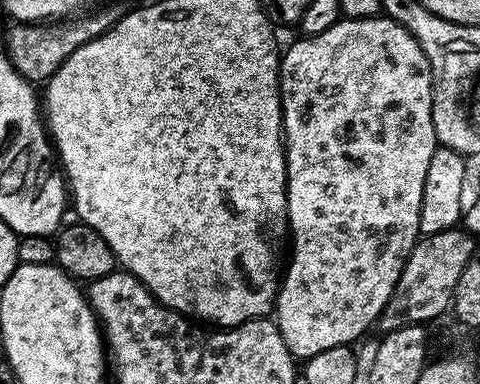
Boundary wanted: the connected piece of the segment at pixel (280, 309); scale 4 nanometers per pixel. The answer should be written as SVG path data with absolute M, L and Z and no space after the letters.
M386 16L377 18L343 18L337 24L333 24L333 28L325 28L325 32L299 36L299 39L297 39L288 50L284 49L282 51L279 64L279 103L281 104L281 112L283 113L283 144L287 151L287 225L289 227L289 242L291 238L291 263L288 264L287 270L285 266L285 269L282 271L279 288L275 291L273 320L281 332L281 340L285 340L285 344L289 348L292 358L296 360L306 360L317 356L317 352L326 352L329 348L355 344L355 341L357 341L370 326L374 327L376 323L378 323L381 312L389 300L389 296L393 296L393 288L401 276L403 265L406 264L412 248L420 237L419 217L421 216L421 200L423 199L423 189L425 188L425 172L429 172L429 160L433 160L433 152L437 148L435 129L433 128L433 112L431 111L432 100L433 88L431 87L431 69L429 68L429 60L425 56L425 52L421 52L421 44L417 44L417 40L405 27L401 24L397 24L392 18Z

